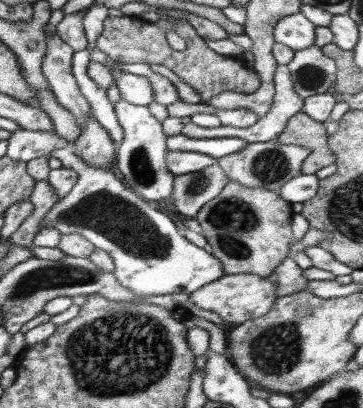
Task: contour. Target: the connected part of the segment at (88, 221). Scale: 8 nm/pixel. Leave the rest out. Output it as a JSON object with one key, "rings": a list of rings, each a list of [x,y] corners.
{"rings":[[[70,145],[62,149],[54,150],[52,154],[54,157],[56,156],[62,164],[63,168],[71,168],[71,170],[75,170],[78,174],[78,180],[73,188],[61,199],[58,200],[52,207],[49,212],[42,218],[40,228],[44,229],[45,227],[51,227],[52,229],[57,229],[59,233],[64,234],[81,234],[84,236],[93,246],[96,246],[97,249],[105,250],[106,253],[109,253],[109,256],[113,258],[114,262],[114,272],[113,274],[116,276],[116,279],[123,285],[125,288],[133,291],[135,296],[145,297],[145,296],[161,296],[161,294],[189,294],[195,293],[196,290],[199,290],[202,286],[221,278],[225,272],[223,270],[221,261],[213,256],[209,250],[205,250],[189,240],[185,239],[185,237],[177,231],[177,227],[173,220],[167,214],[163,214],[163,212],[159,212],[159,210],[155,210],[155,208],[151,208],[151,206],[147,206],[149,204],[148,200],[141,198],[138,194],[135,194],[129,187],[123,185],[121,179],[115,177],[111,171],[103,170],[100,168],[93,168],[92,166],[87,166],[82,158],[75,154],[74,148]]]}

